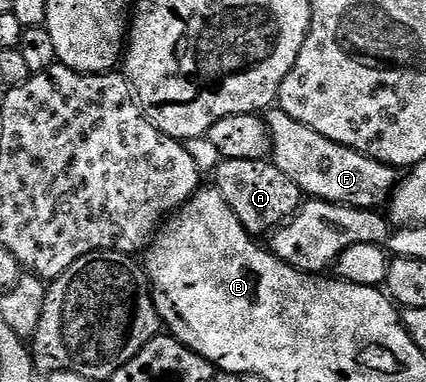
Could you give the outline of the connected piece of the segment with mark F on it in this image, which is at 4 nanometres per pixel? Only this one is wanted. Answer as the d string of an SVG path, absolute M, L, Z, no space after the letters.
M279 107L267 110L266 120L268 132L272 135L270 160L278 167L278 171L282 171L282 175L287 175L288 178L294 179L294 183L298 183L301 194L318 201L329 201L335 205L349 205L352 209L370 210L383 206L391 198L392 191L398 184L397 170L393 166L384 165L383 162L375 161L358 151L347 149L345 145L334 143L326 139L326 135L318 135L318 131L306 127L306 123L298 123L298 119L290 119L290 115L286 115Z

